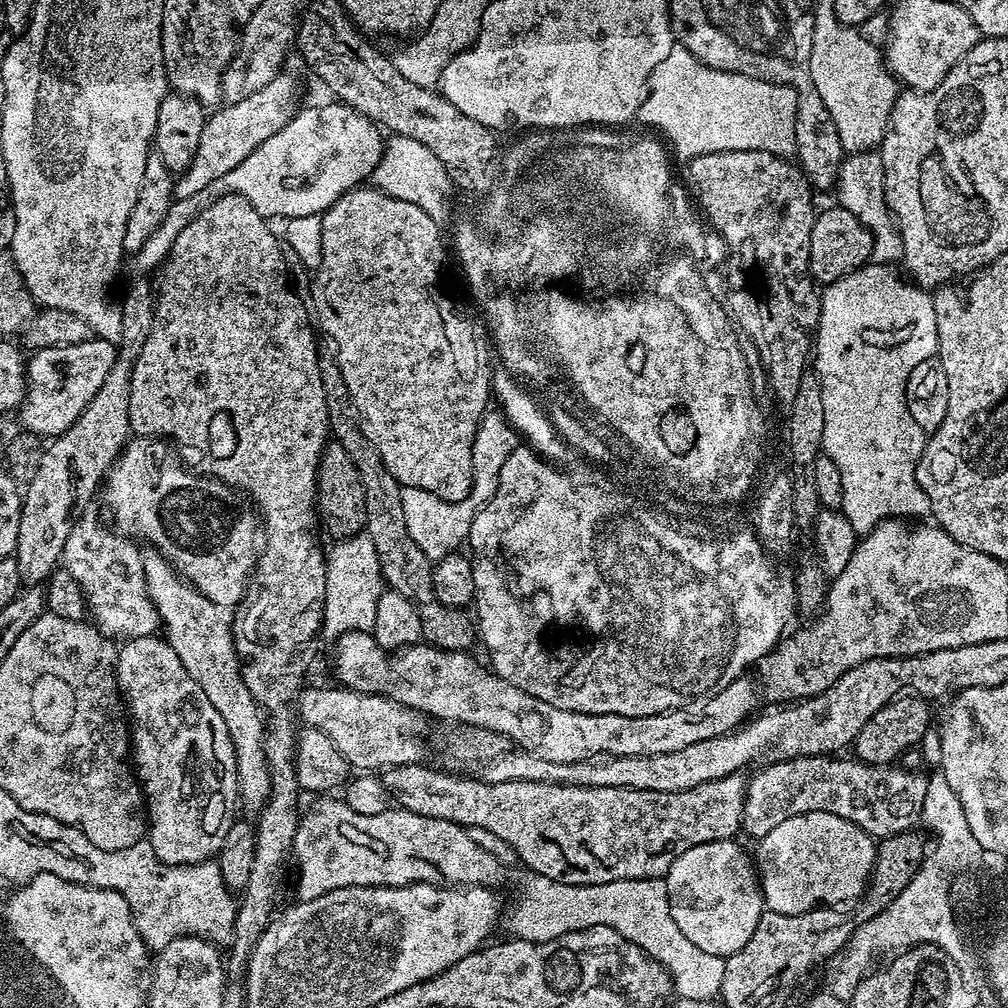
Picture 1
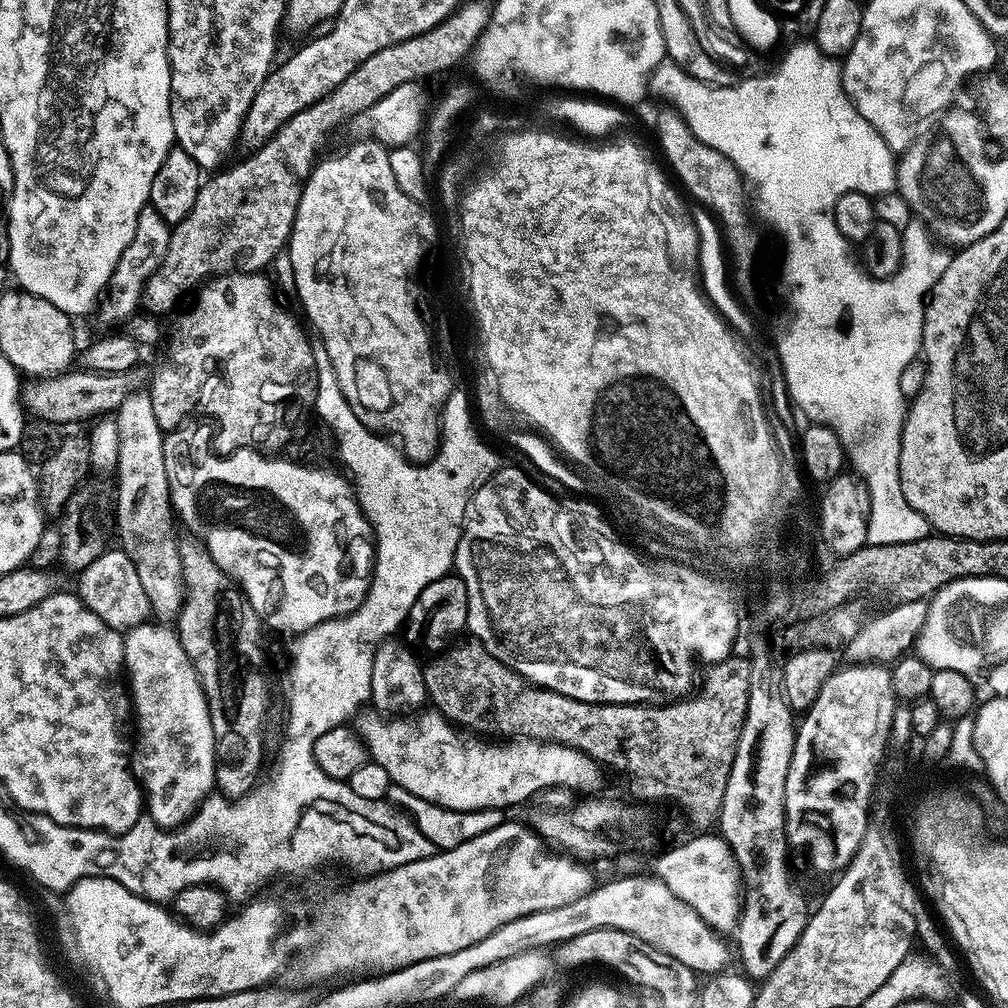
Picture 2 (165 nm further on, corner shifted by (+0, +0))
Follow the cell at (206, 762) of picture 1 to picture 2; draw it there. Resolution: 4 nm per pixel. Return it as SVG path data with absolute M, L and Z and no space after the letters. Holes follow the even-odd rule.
M145 622L126 632L122 668L130 685L130 704L134 709L132 772L141 786L147 815L160 828L175 830L196 815L197 809L216 788L216 743L206 694L186 650L182 650L175 627L164 622Z

